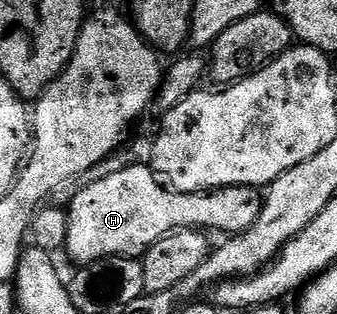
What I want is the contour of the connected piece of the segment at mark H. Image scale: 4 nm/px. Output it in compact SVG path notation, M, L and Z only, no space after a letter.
M149 166L114 169L102 180L81 189L71 201L66 211L68 233L64 251L78 265L93 265L97 259L105 261L111 255L141 257L158 239L176 231L178 223L187 229L223 231L221 234L226 237L239 235L256 225L263 198L257 187L220 187L217 191L185 195L161 182Z

